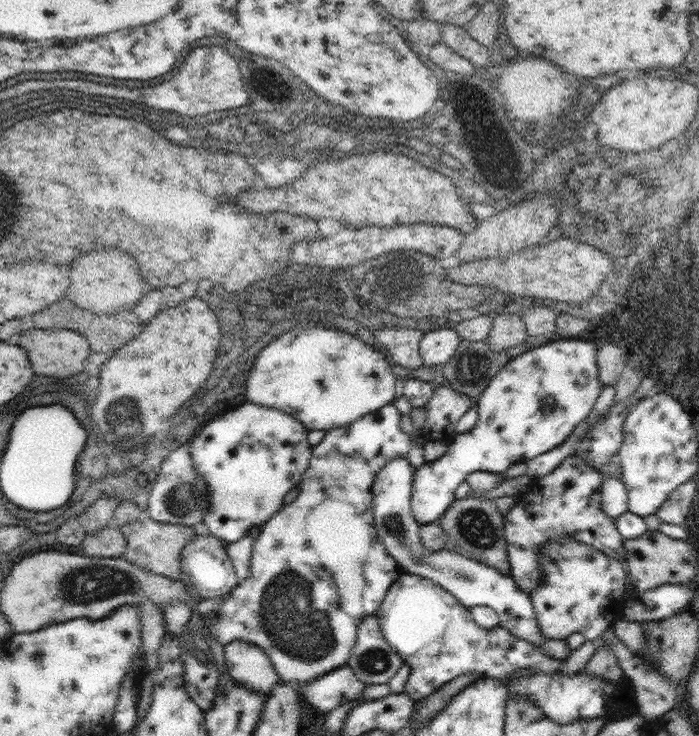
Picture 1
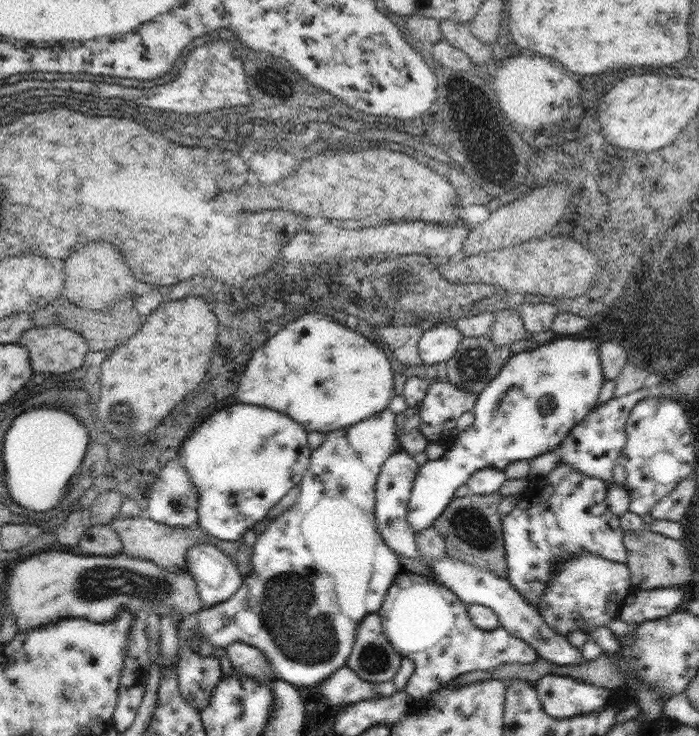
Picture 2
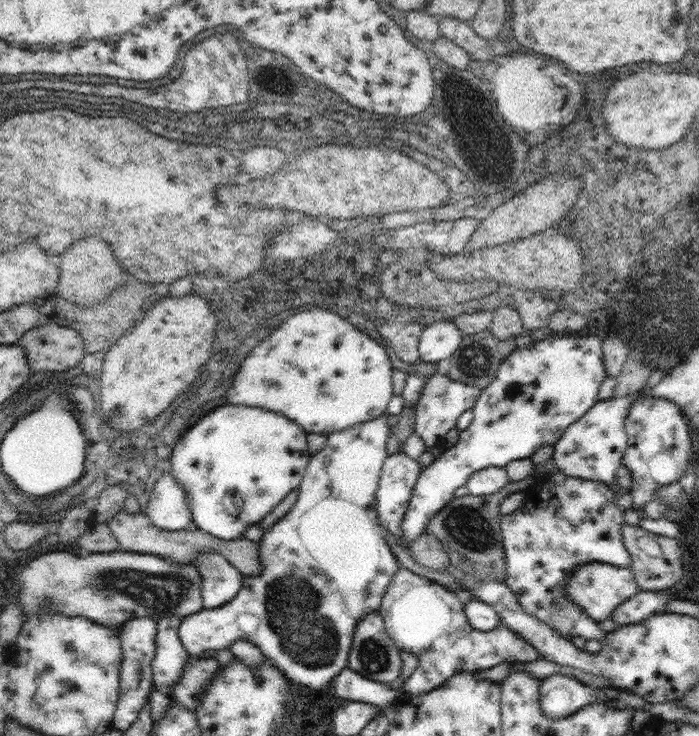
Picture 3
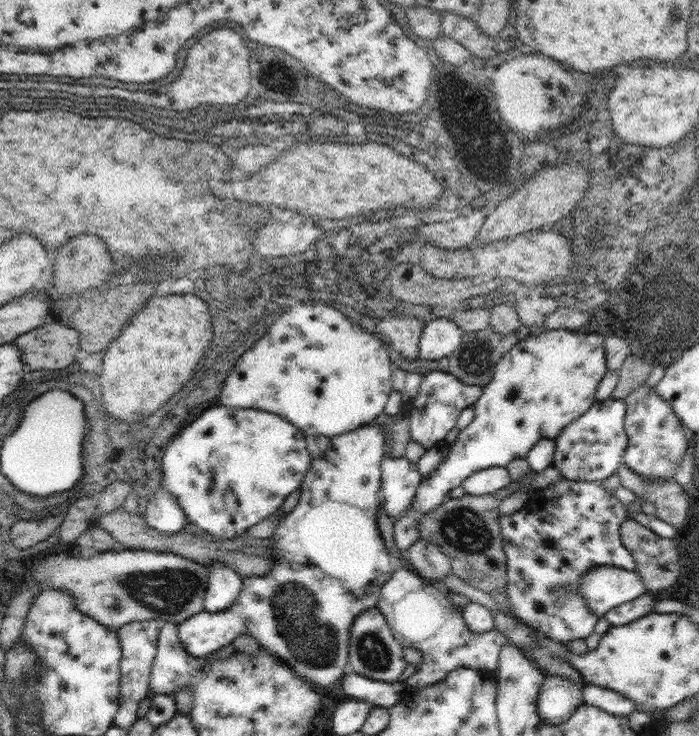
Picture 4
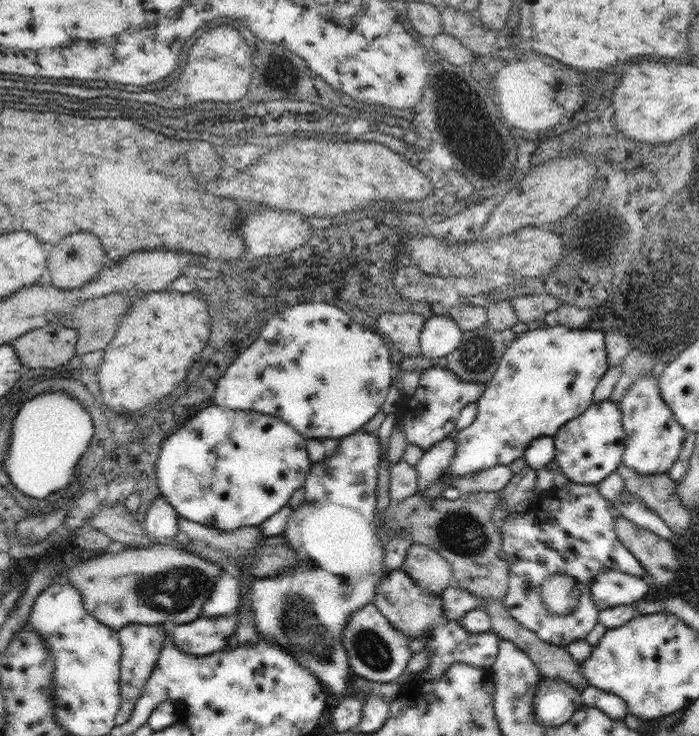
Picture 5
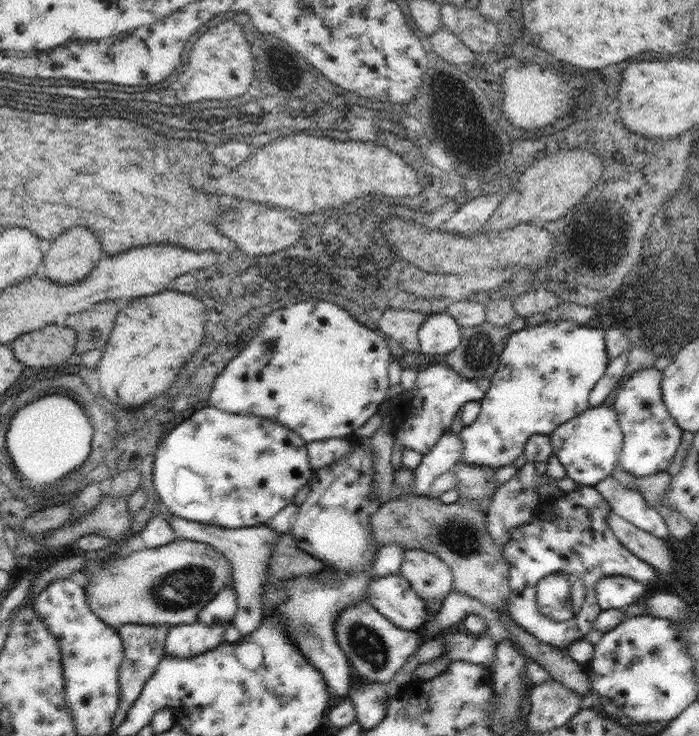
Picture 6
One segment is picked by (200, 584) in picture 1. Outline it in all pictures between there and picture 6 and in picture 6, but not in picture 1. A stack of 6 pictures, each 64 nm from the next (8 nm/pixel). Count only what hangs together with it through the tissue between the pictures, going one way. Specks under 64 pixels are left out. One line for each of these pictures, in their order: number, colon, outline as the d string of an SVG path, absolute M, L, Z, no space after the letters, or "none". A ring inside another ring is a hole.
2: M201 542L187 548L185 560L185 570L193 574L199 598L203 600L205 608L229 600L243 584L239 568L215 546L215 542Z
3: M199 552L191 562L201 574L201 598L203 608L219 608L237 596L243 588L243 574L231 566L219 552Z
4: M213 562L213 564L203 564L209 568L209 582L207 582L207 592L203 596L203 610L205 612L221 612L233 606L237 596L241 594L243 588L243 578L235 574L229 566L223 562Z
5: M227 572L221 574L213 592L203 604L203 616L217 618L217 616L233 616L239 610L241 596L239 596L239 580L229 576Z
6: M233 584L223 586L221 592L217 592L211 602L205 604L205 608L199 612L197 622L203 622L205 626L217 626L217 624L229 624L237 612L237 596L233 590Z

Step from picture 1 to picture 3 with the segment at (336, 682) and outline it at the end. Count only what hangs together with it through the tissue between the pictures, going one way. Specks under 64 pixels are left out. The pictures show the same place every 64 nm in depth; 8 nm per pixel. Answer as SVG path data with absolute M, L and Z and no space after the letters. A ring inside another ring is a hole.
M343 668L343 672L331 680L333 696L337 704L347 704L347 702L363 702L363 704L373 704L375 708L387 708L399 690L389 690L387 684L379 684L375 680L367 680L357 672L351 672L349 668Z

